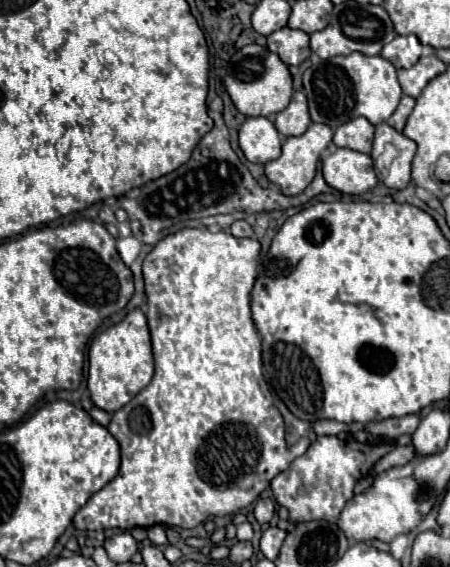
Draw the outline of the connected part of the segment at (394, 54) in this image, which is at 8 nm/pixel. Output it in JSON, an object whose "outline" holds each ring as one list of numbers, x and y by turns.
{"outline":[[396,35,394,41,390,41,382,53,384,59,388,59,396,69,408,69,416,65,416,61,422,55,422,43,416,35]]}

